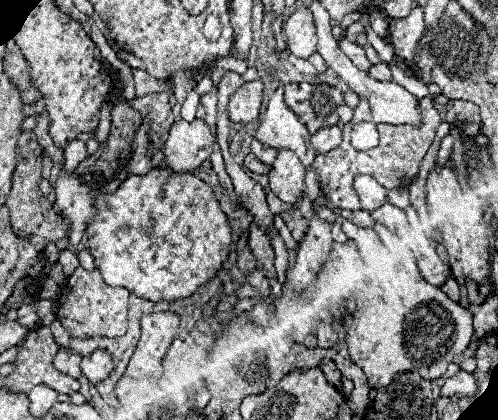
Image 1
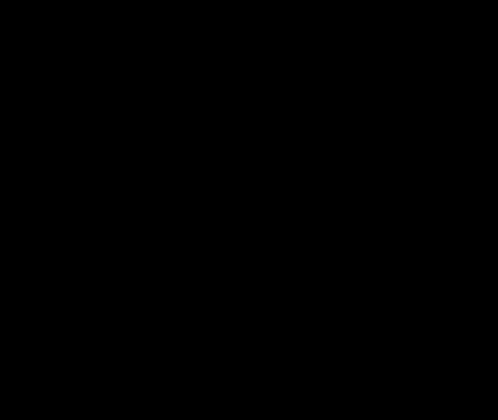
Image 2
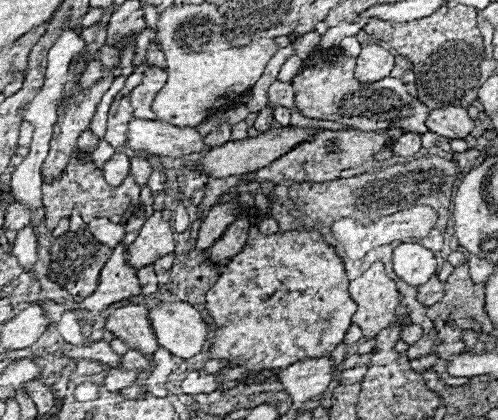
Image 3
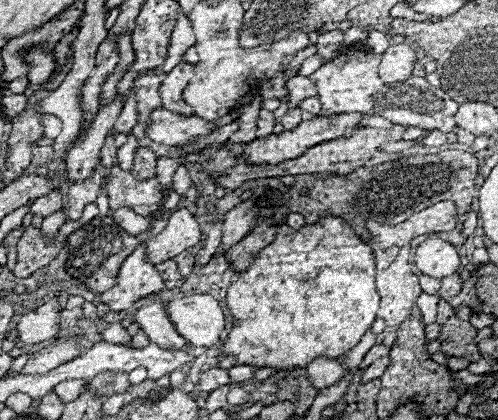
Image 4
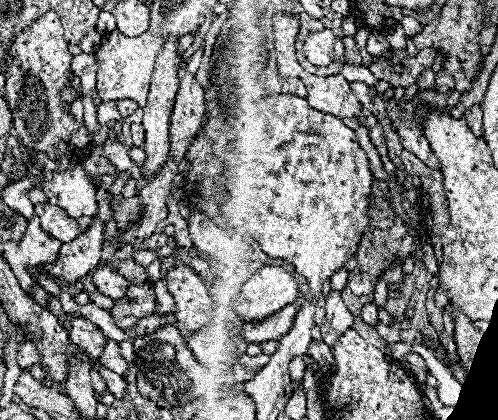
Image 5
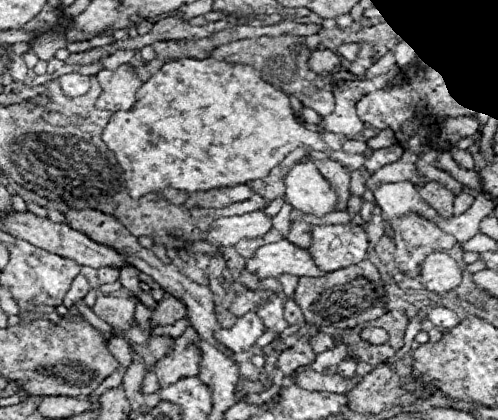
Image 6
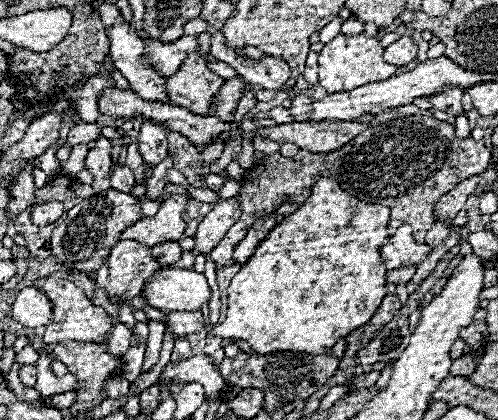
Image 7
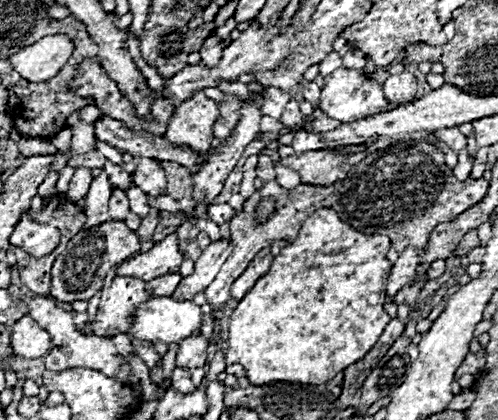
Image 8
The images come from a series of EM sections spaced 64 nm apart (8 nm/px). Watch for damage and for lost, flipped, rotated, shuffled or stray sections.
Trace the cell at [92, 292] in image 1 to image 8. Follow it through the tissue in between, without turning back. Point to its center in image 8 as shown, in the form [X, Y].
[404, 270]

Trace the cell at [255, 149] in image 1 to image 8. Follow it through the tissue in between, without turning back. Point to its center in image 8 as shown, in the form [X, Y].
[165, 286]

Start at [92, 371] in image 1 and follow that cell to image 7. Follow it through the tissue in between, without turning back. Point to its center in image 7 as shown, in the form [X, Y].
[437, 235]

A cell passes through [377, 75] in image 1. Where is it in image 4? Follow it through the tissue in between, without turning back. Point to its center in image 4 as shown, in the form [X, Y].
[45, 206]

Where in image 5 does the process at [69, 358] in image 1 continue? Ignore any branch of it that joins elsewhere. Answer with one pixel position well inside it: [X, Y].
[351, 49]

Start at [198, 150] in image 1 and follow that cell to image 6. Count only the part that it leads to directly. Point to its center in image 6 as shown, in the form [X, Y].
[306, 188]

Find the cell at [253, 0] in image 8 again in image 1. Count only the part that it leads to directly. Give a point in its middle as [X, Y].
[461, 383]

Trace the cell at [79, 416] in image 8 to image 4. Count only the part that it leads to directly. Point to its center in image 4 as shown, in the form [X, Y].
[67, 388]

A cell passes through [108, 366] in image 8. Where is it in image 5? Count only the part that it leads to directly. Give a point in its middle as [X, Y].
[237, 414]

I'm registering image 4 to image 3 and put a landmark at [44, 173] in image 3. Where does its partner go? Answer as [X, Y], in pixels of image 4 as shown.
[70, 163]

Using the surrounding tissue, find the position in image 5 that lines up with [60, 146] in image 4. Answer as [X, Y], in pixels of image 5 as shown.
[56, 352]

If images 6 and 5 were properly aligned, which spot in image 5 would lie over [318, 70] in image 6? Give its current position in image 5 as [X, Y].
[384, 288]

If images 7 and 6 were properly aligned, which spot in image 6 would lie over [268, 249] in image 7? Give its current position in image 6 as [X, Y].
[222, 175]

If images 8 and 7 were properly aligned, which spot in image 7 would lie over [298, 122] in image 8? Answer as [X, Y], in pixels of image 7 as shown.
[297, 93]

